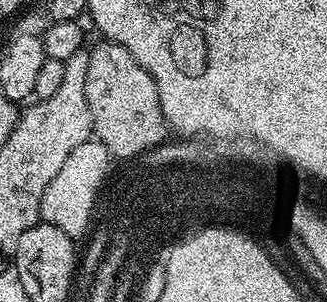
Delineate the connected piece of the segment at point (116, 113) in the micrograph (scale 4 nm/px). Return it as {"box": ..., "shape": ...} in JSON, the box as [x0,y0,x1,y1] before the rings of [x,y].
{"box":[85,40,167,158],"shape":[[[99,40],[95,47],[90,47],[85,72],[85,100],[89,100],[91,129],[94,137],[99,137],[98,145],[115,158],[146,155],[167,138],[157,84],[153,84],[153,76],[149,76],[149,72],[121,48],[121,44]]]}

